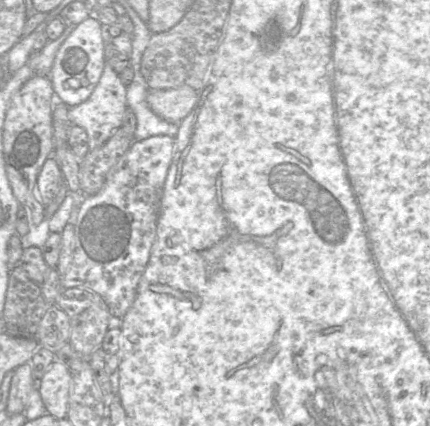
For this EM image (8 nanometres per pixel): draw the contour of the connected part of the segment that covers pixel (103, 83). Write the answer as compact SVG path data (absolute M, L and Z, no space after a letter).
M101 24L101 33L105 48L105 65L103 73L90 97L78 106L69 108L68 117L72 125L85 129L90 150L102 146L122 126L127 106L127 87L121 83L117 74L109 64L110 51L114 48L112 37L108 32L109 25Z

